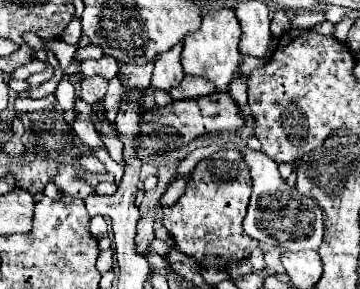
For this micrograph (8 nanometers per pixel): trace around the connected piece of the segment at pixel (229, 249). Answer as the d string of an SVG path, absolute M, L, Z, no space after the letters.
M218 150L200 160L184 188L184 194L172 206L162 208L162 226L170 232L174 248L194 258L202 268L220 266L226 268L240 260L246 260L258 246L258 240L246 236L242 220L250 200L250 170L238 150Z

